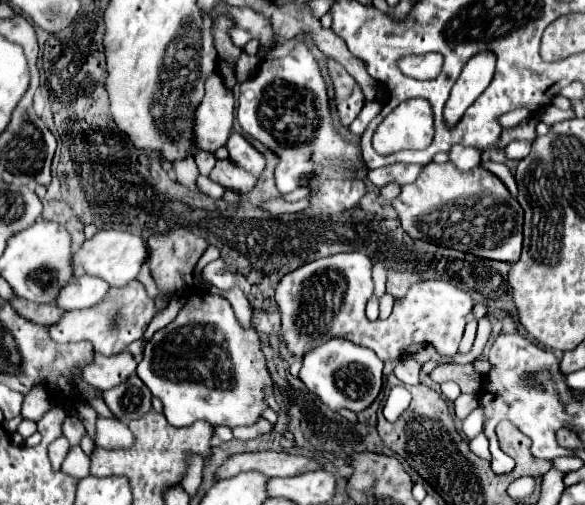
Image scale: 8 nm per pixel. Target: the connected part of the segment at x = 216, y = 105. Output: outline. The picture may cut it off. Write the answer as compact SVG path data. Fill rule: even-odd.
M216 72L205 79L205 96L193 114L193 142L199 150L217 150L233 130L235 98Z

